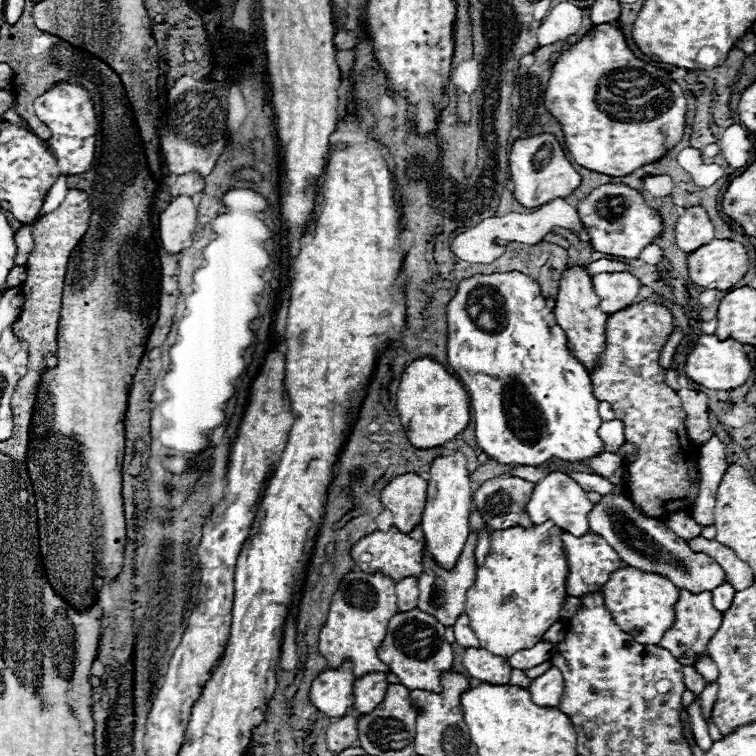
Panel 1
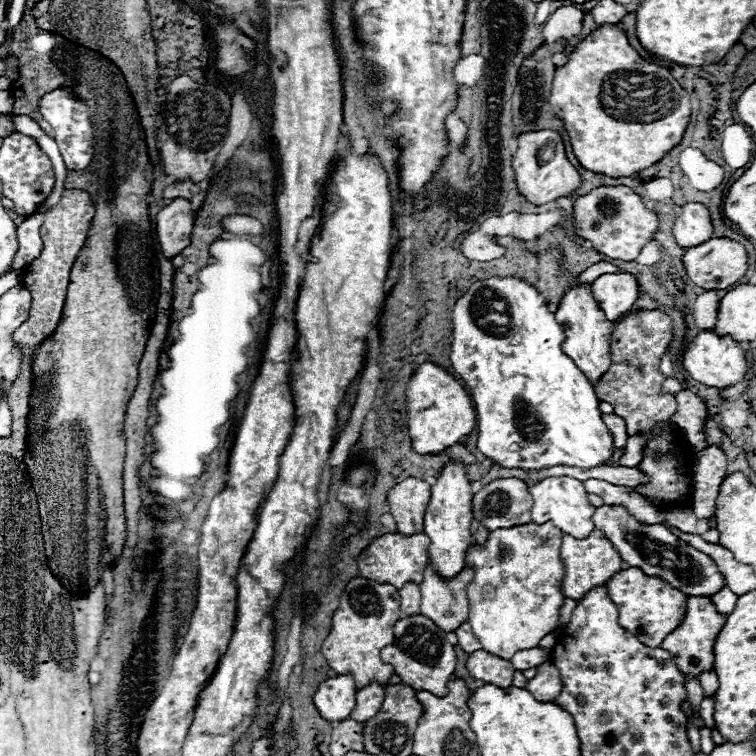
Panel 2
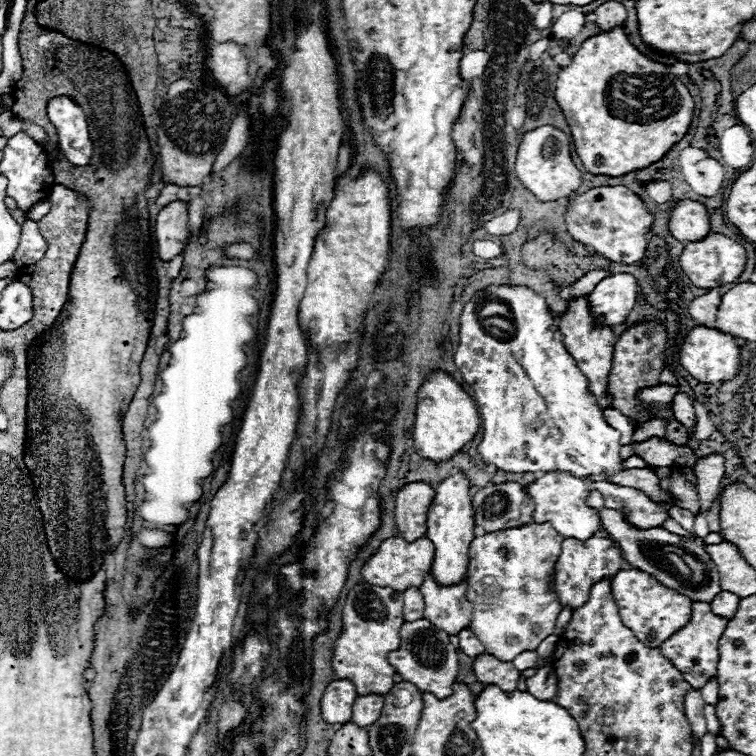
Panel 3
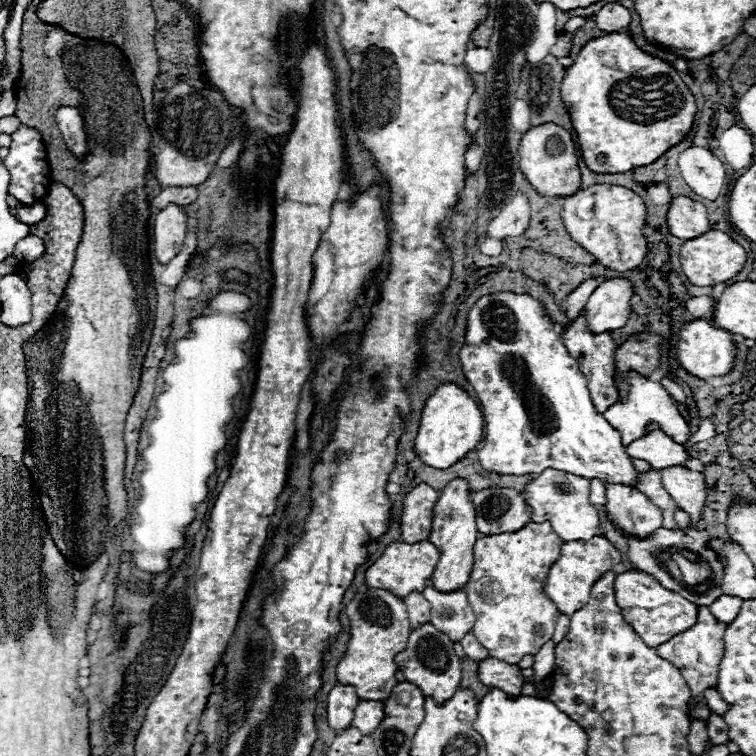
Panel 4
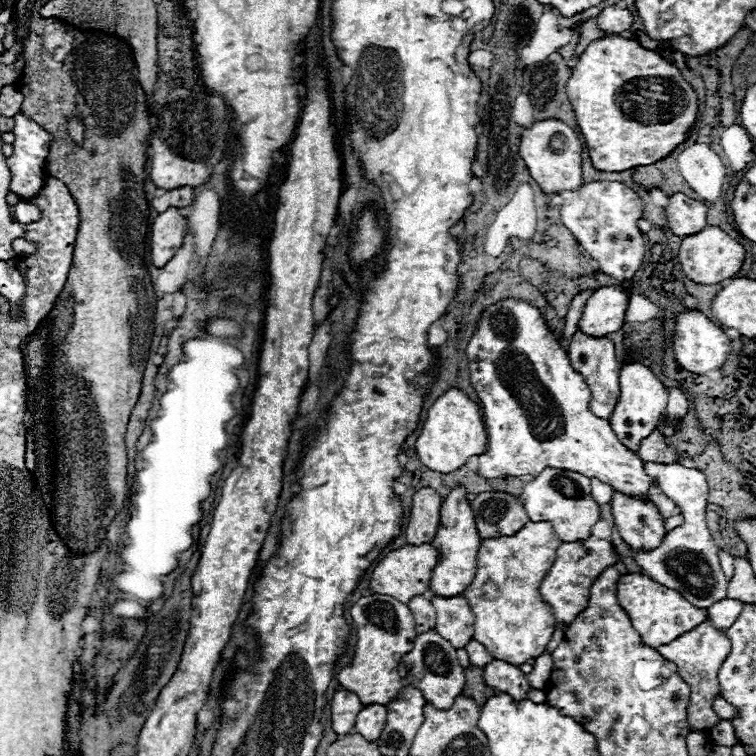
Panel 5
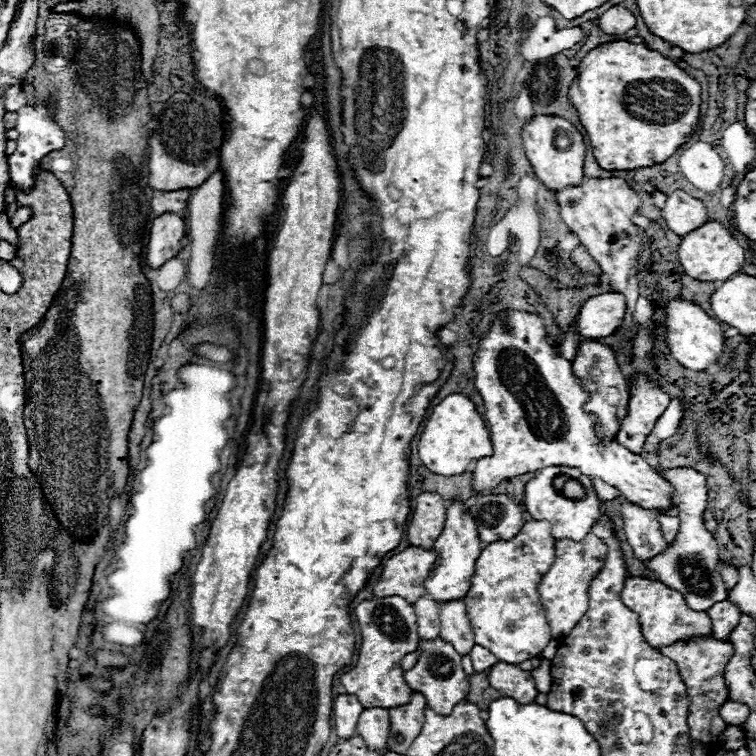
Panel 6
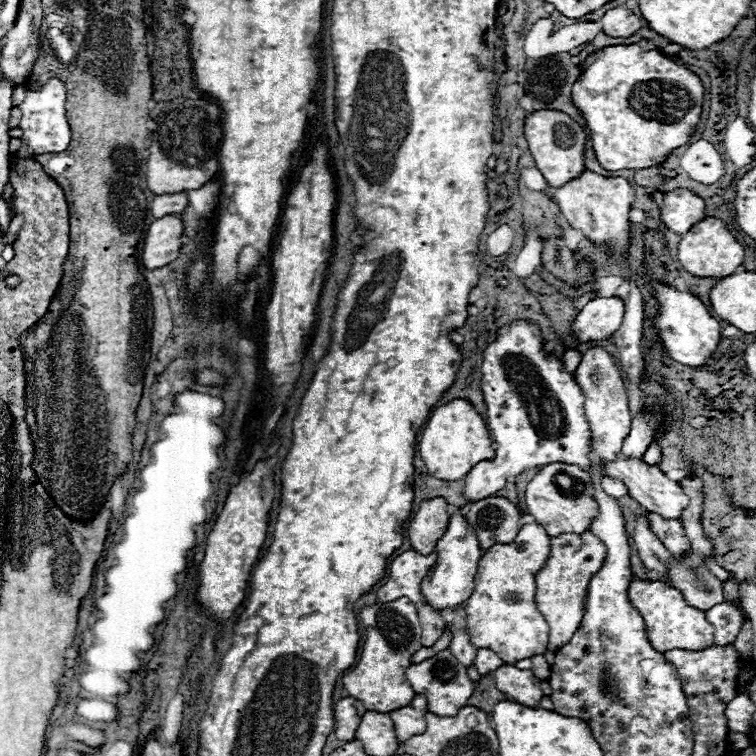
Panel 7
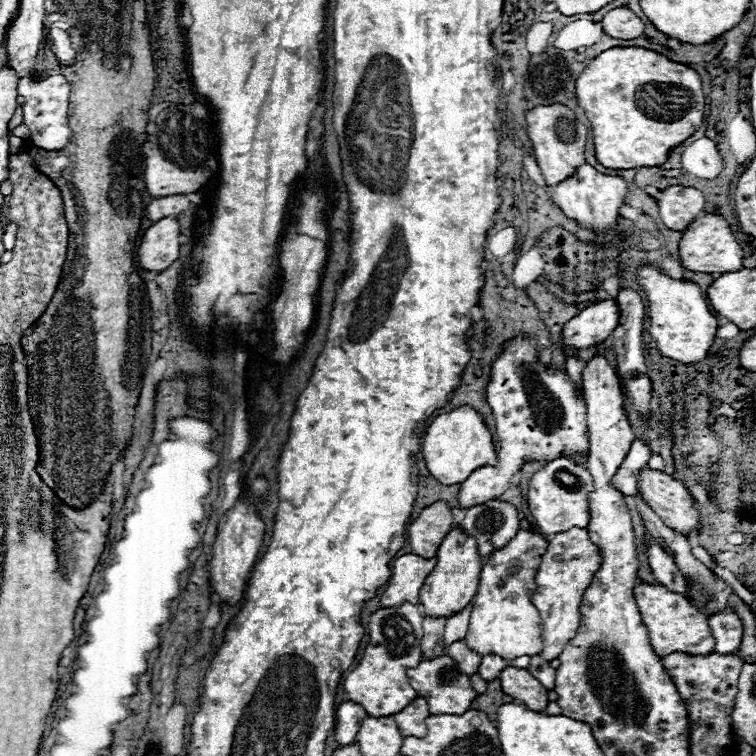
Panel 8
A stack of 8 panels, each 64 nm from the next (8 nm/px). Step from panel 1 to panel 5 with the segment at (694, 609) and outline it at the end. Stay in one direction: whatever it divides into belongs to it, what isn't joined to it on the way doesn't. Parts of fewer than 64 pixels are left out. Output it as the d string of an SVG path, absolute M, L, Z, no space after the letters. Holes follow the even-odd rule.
M706 618L706 622L698 624L694 630L678 636L670 644L658 646L656 650L666 660L674 662L678 666L678 672L680 672L682 680L686 684L690 684L690 690L692 690L692 694L690 694L690 706L688 706L688 722L690 722L690 728L692 730L710 730L718 722L718 716L716 716L716 712L712 708L714 696L720 694L718 670L720 670L720 664L724 662L724 656L728 656L728 652L730 652L730 642L724 636L724 632L716 630L712 626L712 620Z

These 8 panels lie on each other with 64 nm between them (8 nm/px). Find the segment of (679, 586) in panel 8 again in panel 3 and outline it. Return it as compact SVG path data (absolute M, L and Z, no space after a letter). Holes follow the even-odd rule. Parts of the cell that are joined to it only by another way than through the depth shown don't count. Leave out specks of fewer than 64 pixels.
M606 480L592 482L592 488L598 490L604 498L606 508L622 510L630 524L638 528L654 528L662 526L666 520L666 510L652 502L644 492L628 486L618 486Z

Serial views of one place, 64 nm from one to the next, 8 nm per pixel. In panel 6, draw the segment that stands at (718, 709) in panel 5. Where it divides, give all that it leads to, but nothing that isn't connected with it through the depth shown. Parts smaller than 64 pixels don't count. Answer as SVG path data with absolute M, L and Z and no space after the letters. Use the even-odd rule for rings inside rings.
M726 700L726 702L720 706L720 716L722 716L722 720L724 720L726 724L740 726L740 724L748 718L748 706Z

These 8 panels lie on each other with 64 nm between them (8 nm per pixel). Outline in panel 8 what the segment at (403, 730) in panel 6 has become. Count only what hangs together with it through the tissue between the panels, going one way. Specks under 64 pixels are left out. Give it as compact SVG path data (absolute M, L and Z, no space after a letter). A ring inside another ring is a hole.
M418 696L404 710L394 714L394 720L396 720L396 726L404 738L406 736L420 738L420 736L426 736L426 722L424 720L428 716L430 716L430 712L428 712L426 698Z

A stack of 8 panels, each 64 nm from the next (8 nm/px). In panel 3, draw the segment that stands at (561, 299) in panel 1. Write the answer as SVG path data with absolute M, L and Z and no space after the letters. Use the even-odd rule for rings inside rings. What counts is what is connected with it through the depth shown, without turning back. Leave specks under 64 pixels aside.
M580 296L580 298L572 298L568 302L566 312L558 318L558 326L560 332L564 334L564 348L566 352L576 360L578 368L584 372L584 376L588 376L588 388L590 392L596 396L596 402L600 404L600 408L608 408L612 398L606 396L606 382L608 382L608 372L612 368L612 354L614 354L614 344L616 344L616 336L608 326L602 326L590 310L588 298Z

